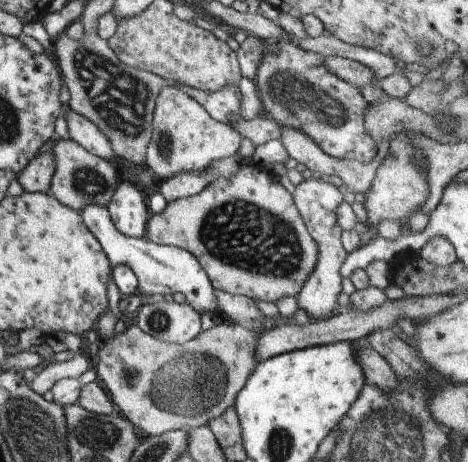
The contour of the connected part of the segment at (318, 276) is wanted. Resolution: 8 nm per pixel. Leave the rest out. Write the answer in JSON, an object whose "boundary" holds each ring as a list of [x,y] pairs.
{"boundary":[[[314,179],[303,180],[295,185],[292,199],[301,215],[303,224],[309,236],[318,248],[318,255],[313,270],[309,273],[306,281],[302,284],[301,290],[296,294],[297,307],[305,310],[313,320],[326,319],[335,314],[337,301],[335,296],[340,291],[340,266],[346,257],[339,234],[341,230],[336,221],[337,207],[343,202],[341,195],[343,189],[335,181]]]}

